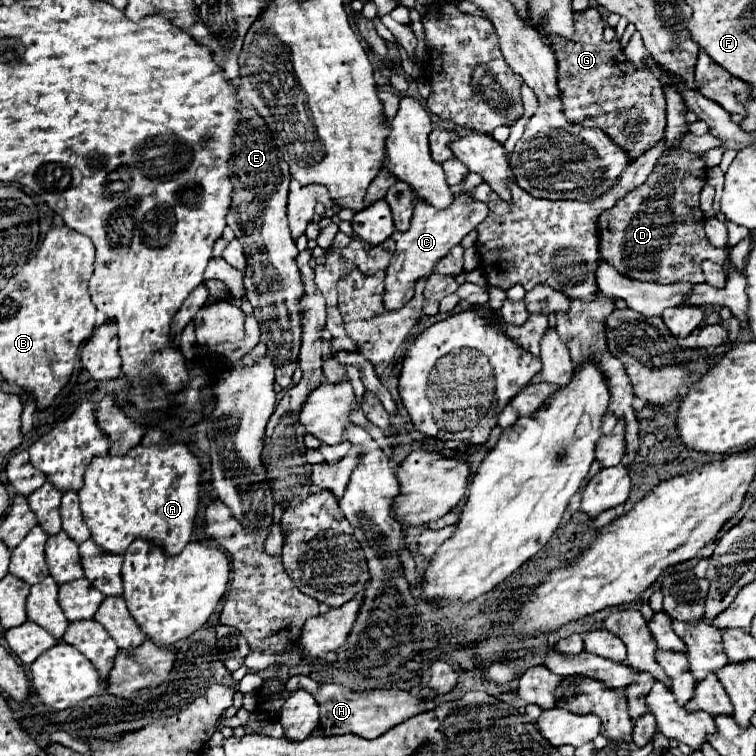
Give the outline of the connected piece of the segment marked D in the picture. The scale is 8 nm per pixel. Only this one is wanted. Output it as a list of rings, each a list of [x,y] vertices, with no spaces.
[[[672,85],[666,87],[666,143],[670,149],[656,163],[652,175],[642,187],[638,187],[638,191],[630,191],[626,199],[600,215],[600,253],[618,273],[636,281],[670,285],[680,283],[682,279],[690,279],[698,283],[702,281],[700,263],[704,259],[710,259],[718,265],[724,265],[726,249],[712,247],[708,243],[704,231],[704,213],[698,203],[700,191],[706,183],[706,161],[704,155],[696,155],[690,151],[676,153],[680,139],[688,133],[688,121],[684,117],[688,109],[678,89],[672,89]]]

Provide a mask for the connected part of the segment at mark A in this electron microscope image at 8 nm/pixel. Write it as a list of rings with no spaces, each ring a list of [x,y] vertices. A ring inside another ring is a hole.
[[[174,443],[168,447],[152,445],[138,453],[140,455],[136,455],[136,459],[132,459],[130,455],[124,457],[106,455],[90,463],[84,475],[84,487],[78,493],[82,517],[92,533],[92,541],[98,547],[102,547],[102,551],[106,553],[122,555],[134,539],[144,539],[154,545],[158,543],[158,547],[162,547],[166,555],[174,557],[190,543],[192,537],[192,527],[194,527],[194,517],[196,517],[198,497],[200,497],[200,485],[198,485],[200,463],[182,443]]]

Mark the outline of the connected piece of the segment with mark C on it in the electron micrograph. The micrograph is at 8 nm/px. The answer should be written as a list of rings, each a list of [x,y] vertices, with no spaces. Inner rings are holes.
[[[470,172],[462,183],[462,193],[456,195],[454,203],[446,211],[438,211],[436,207],[430,207],[428,203],[416,201],[410,229],[406,233],[396,231],[392,235],[392,239],[396,241],[396,251],[394,251],[390,265],[386,269],[386,291],[384,291],[384,309],[386,311],[402,309],[414,297],[416,281],[432,275],[436,269],[436,263],[442,257],[446,257],[452,247],[456,247],[470,231],[476,229],[476,225],[480,225],[486,219],[486,215],[488,215],[486,203],[472,201],[466,195],[468,189],[480,185],[483,181],[480,175]]]

